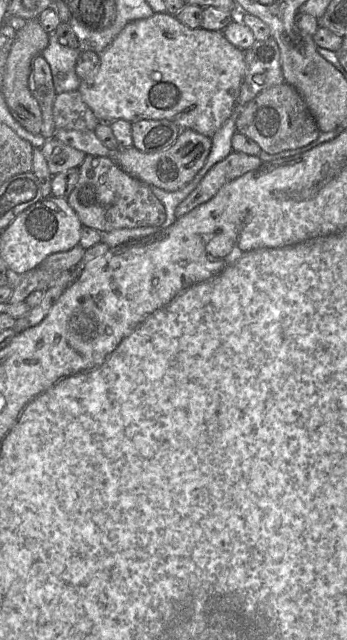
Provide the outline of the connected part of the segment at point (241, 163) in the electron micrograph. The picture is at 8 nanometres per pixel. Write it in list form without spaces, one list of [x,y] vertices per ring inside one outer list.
[[[232,151],[225,159],[216,163],[198,186],[177,206],[176,217],[180,218],[209,201],[225,184],[257,170],[262,164],[263,161],[258,156]]]

